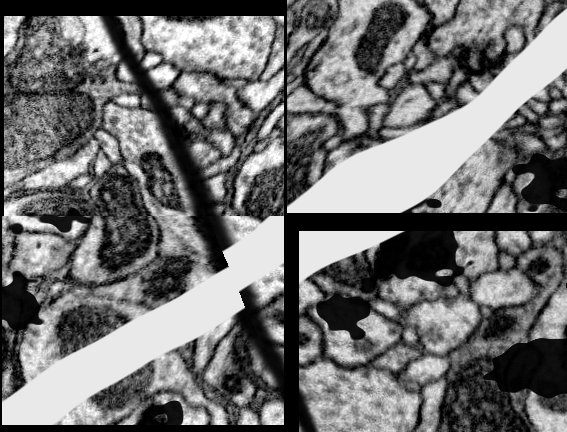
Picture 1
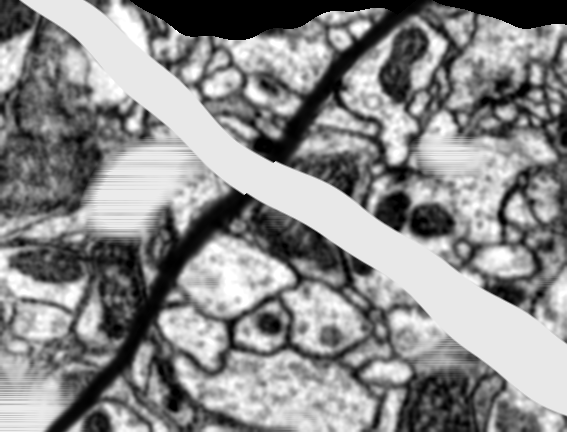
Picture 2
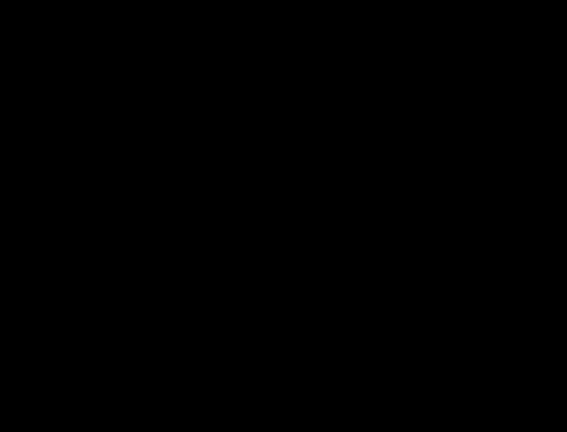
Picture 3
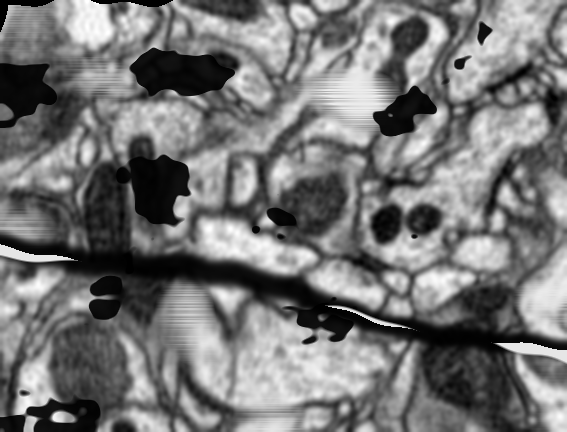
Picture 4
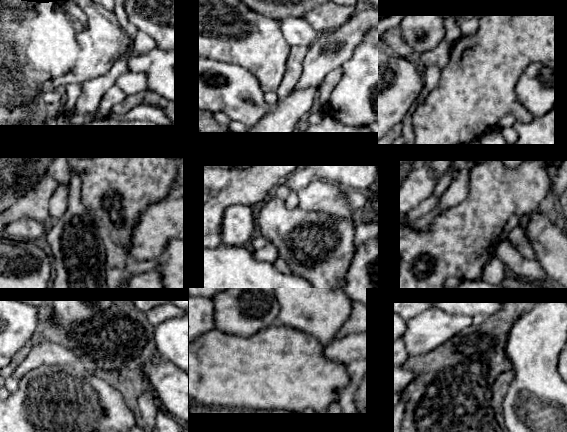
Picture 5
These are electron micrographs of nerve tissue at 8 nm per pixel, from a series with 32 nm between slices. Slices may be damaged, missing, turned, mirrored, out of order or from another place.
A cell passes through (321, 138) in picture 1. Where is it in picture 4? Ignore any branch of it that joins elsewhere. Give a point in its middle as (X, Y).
(319, 206)

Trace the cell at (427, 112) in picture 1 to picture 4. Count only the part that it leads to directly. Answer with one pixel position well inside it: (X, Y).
(423, 138)

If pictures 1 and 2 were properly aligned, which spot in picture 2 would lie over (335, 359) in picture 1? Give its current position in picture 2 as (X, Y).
(300, 348)

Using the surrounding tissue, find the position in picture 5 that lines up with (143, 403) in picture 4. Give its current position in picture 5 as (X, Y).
(119, 427)

